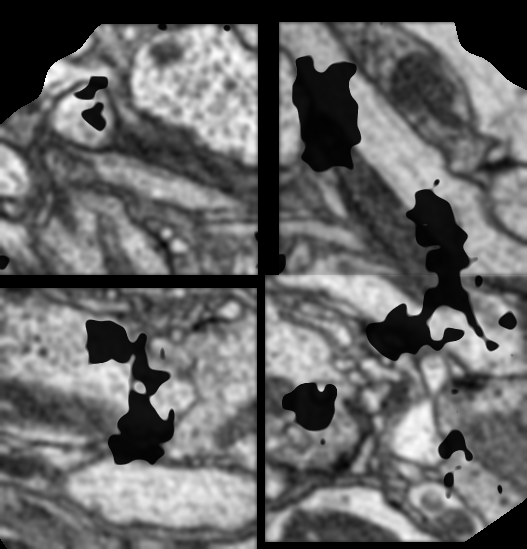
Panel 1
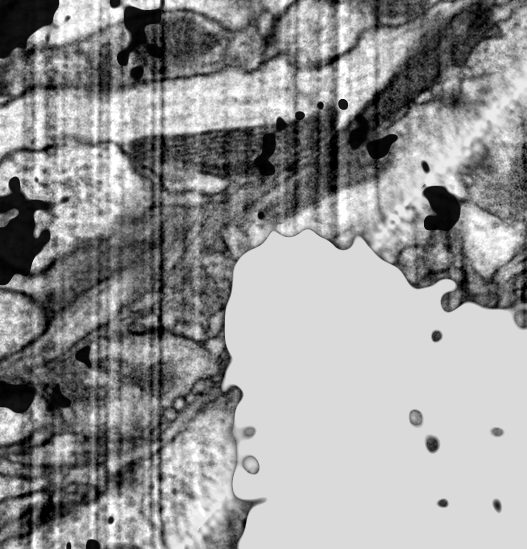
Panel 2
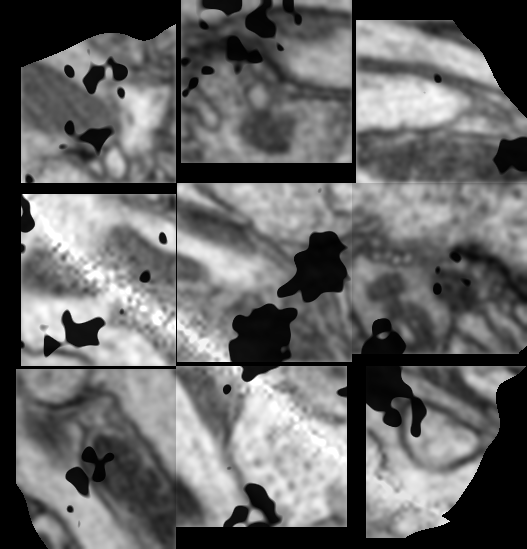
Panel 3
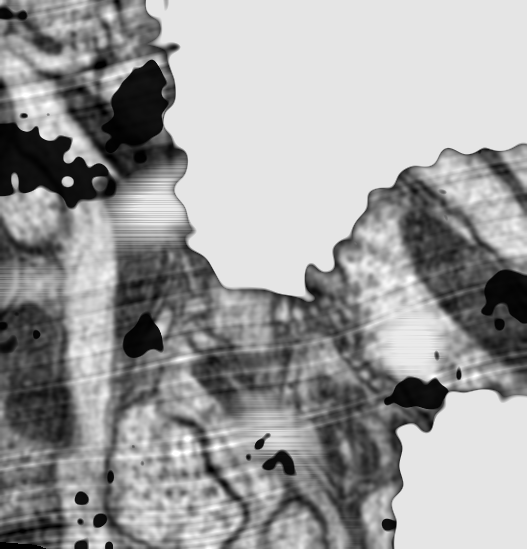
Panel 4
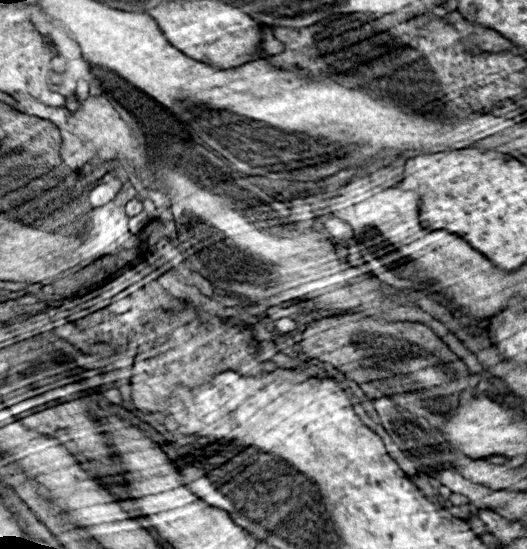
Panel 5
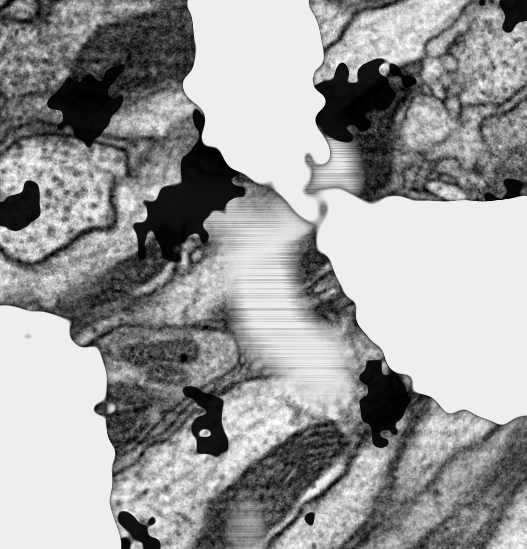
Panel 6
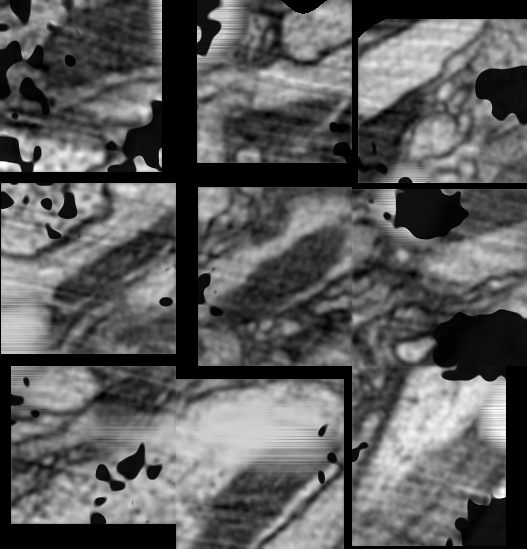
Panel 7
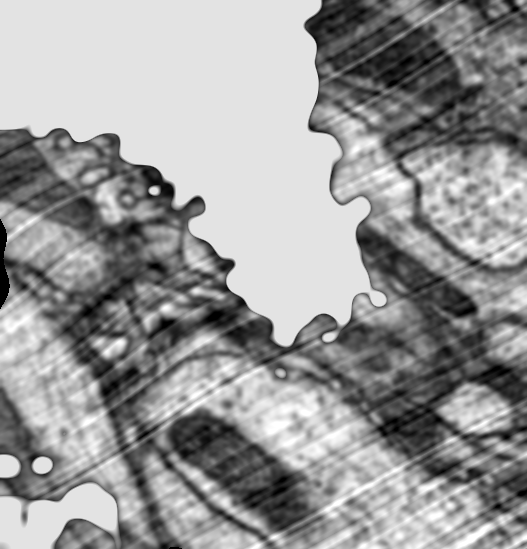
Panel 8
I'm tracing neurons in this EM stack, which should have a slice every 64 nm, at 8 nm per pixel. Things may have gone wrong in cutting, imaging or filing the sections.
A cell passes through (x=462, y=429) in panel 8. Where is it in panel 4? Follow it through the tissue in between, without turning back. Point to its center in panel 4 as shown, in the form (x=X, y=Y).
(x=381, y=513)

